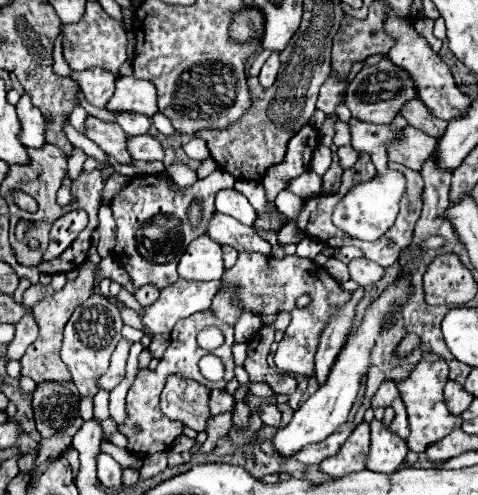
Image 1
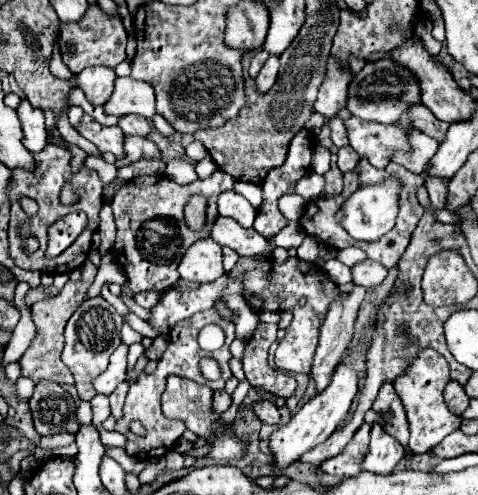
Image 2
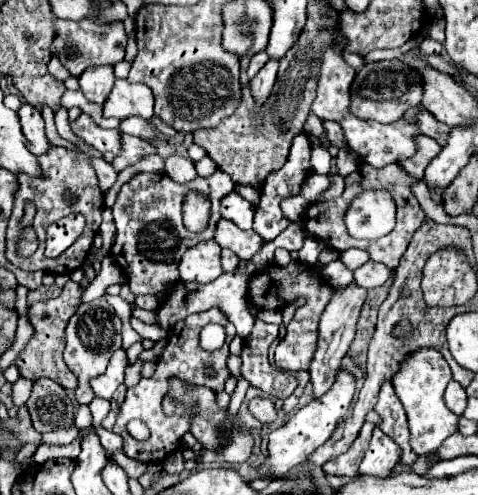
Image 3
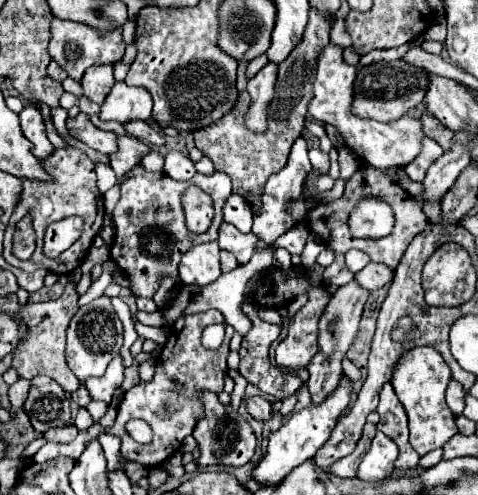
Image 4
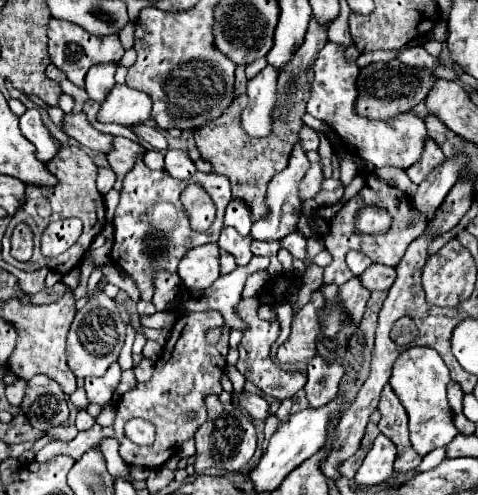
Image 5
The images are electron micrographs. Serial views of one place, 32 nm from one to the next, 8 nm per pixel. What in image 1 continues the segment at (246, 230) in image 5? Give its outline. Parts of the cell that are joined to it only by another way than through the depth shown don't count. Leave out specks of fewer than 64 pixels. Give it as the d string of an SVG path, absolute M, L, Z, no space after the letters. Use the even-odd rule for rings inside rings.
M234 188L232 190L220 190L216 198L216 210L220 214L228 214L236 218L238 222L252 226L257 215L243 194L238 194Z

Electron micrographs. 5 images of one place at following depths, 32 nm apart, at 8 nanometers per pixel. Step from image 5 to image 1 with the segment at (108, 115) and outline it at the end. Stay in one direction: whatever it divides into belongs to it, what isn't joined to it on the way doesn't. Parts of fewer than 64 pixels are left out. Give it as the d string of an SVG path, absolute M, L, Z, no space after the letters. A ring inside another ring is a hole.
M118 76L116 92L106 104L108 112L138 112L152 118L156 108L156 88L146 80L138 80L134 76Z

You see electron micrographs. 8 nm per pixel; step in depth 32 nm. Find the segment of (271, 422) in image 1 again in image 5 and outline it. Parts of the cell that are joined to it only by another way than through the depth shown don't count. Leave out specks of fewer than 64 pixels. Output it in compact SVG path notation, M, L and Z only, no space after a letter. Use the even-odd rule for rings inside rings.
M244 390L238 396L238 406L244 408L252 418L260 418L260 420L268 418L268 402L258 394L250 394Z

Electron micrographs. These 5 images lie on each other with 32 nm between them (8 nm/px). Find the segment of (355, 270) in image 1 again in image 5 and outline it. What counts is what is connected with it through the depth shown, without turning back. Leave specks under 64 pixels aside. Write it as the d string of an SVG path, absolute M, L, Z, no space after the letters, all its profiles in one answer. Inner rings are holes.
M372 264L362 276L362 284L370 290L390 290L396 280L396 270L382 264Z

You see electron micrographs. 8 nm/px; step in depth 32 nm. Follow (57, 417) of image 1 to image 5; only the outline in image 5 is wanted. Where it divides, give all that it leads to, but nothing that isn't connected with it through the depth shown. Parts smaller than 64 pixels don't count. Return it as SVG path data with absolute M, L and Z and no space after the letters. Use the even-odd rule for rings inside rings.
M34 376L28 382L24 400L20 402L22 414L36 428L46 432L68 420L68 402L60 384L46 376Z

